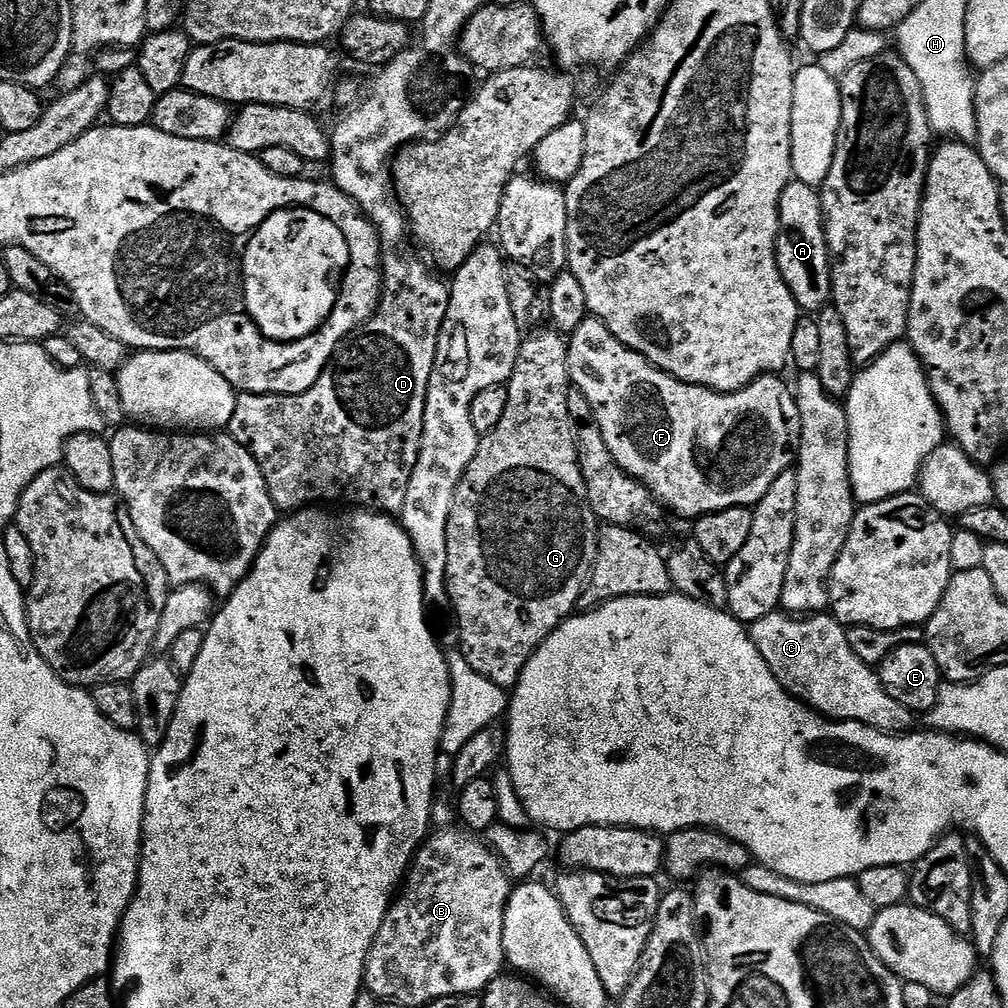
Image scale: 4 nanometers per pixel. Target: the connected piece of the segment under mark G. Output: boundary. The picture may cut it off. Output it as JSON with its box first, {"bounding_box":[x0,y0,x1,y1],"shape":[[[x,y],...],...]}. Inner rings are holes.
{"bounding_box":[446,330,598,690],"shape":[[[555,330],[548,332],[533,331],[532,337],[525,339],[518,350],[516,365],[512,377],[508,379],[506,410],[502,414],[498,426],[494,430],[483,433],[480,445],[462,478],[456,487],[456,493],[450,506],[450,518],[446,526],[446,582],[448,583],[448,600],[456,611],[456,624],[460,627],[460,644],[458,651],[482,674],[482,678],[490,678],[499,688],[511,690],[515,688],[526,662],[542,646],[544,639],[557,628],[563,620],[577,611],[576,603],[580,595],[585,595],[590,583],[592,567],[596,561],[596,537],[598,521],[590,510],[588,491],[580,473],[580,456],[576,453],[576,434],[568,409],[568,340]]]}

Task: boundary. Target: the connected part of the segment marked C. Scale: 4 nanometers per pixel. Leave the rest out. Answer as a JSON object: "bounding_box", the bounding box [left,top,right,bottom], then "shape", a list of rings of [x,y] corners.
{"bounding_box":[750,610,914,734],"shape":[[[777,610],[766,614],[766,618],[758,618],[750,626],[750,635],[758,654],[766,658],[766,666],[770,666],[774,678],[778,678],[778,682],[790,695],[813,708],[821,716],[826,716],[829,720],[858,722],[879,732],[907,734],[913,731],[914,714],[912,711],[902,706],[902,702],[894,702],[894,698],[886,694],[880,681],[879,671],[873,665],[862,662],[862,658],[858,658],[858,654],[850,650],[845,625],[831,615],[812,614],[807,618],[793,618]]]}

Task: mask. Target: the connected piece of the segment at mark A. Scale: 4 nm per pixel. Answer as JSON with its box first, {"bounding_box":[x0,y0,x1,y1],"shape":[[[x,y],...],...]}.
{"bounding_box":[776,178,832,314],"shape":[[[793,178],[784,190],[780,199],[780,233],[776,239],[776,261],[778,270],[794,294],[797,306],[805,313],[816,314],[832,298],[832,255],[828,253],[828,243],[824,233],[824,211],[820,205],[819,191],[813,185],[804,184]]]}

